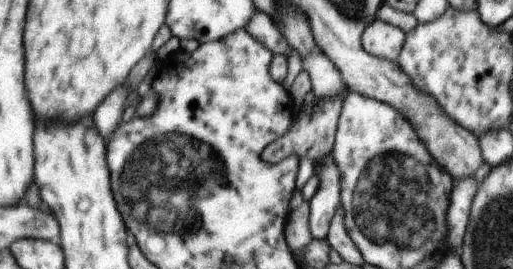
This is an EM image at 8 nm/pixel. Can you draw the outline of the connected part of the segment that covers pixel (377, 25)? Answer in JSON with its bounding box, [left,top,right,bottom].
[361,19,404,63]

